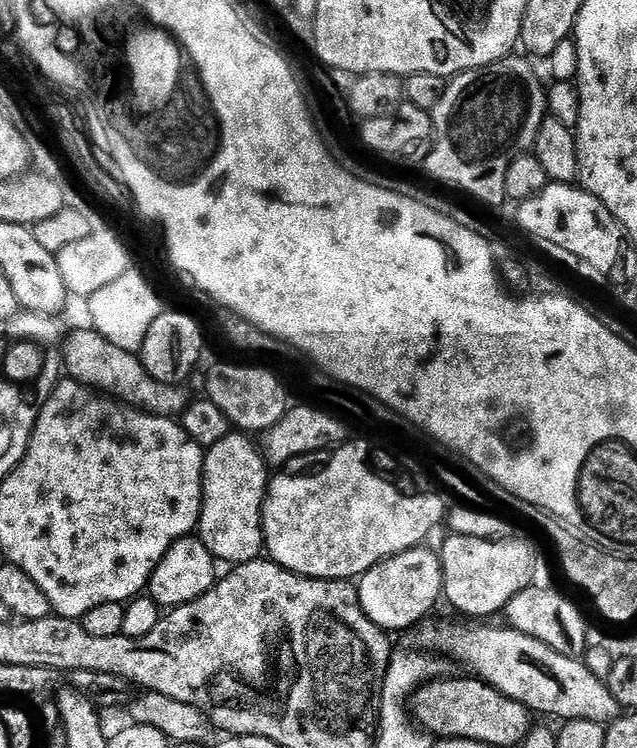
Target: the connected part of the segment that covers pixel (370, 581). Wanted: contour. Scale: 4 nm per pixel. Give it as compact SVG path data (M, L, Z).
M428 546L411 548L397 556L372 564L369 572L358 580L360 605L368 615L368 623L375 624L385 633L400 632L412 628L436 603L441 603L444 575L440 557Z

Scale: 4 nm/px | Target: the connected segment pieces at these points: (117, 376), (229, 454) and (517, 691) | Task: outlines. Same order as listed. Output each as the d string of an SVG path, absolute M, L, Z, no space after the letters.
M88 326L71 332L69 331L62 340L62 368L71 379L88 388L94 388L101 394L130 404L133 408L153 412L156 416L176 418L188 407L190 396L183 392L185 389L178 384L158 382L148 373L137 353L114 346L114 342L102 338L102 334Z
M239 430L229 431L222 442L218 442L204 454L204 501L200 507L200 523L198 535L204 545L215 556L217 561L228 563L228 566L245 564L257 559L265 551L264 527L262 526L262 510L264 496L268 493L270 465L264 459L264 453L251 435Z
M436 624L421 634L421 647L434 654L441 652L445 657L453 656L458 663L473 668L476 671L473 673L485 684L497 688L502 694L506 694L506 698L514 698L514 702L522 702L522 706L526 706L533 714L541 712L544 716L557 716L560 722L589 720L605 726L621 715L620 704L614 702L614 694L610 694L607 683L596 678L587 669L583 659L558 654L558 650L550 650L546 642L538 642L538 638L530 638L511 626L503 627L459 628L456 624Z

